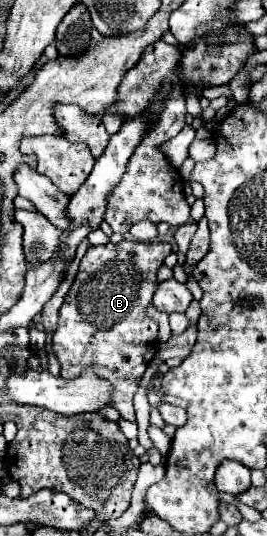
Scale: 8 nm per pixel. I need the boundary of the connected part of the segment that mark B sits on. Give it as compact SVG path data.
M127 243L127 261L93 261L89 253L79 263L79 273L65 303L53 335L53 351L65 379L77 377L87 365L95 365L99 377L113 385L113 407L123 419L135 421L133 397L145 367L157 355L157 323L145 313L157 287L157 269L171 253L171 243Z

